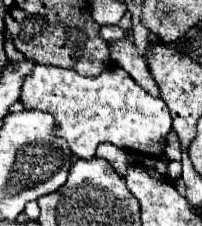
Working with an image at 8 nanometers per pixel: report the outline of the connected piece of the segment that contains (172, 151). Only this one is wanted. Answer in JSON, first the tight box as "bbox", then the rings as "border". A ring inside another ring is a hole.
{"bbox":[164,131,180,159],"border":[[[170,131],[170,135],[168,135],[168,143],[166,143],[166,151],[164,151],[164,155],[168,157],[168,159],[180,159],[180,143],[178,143],[178,137],[176,137],[176,133],[174,131]]]}

